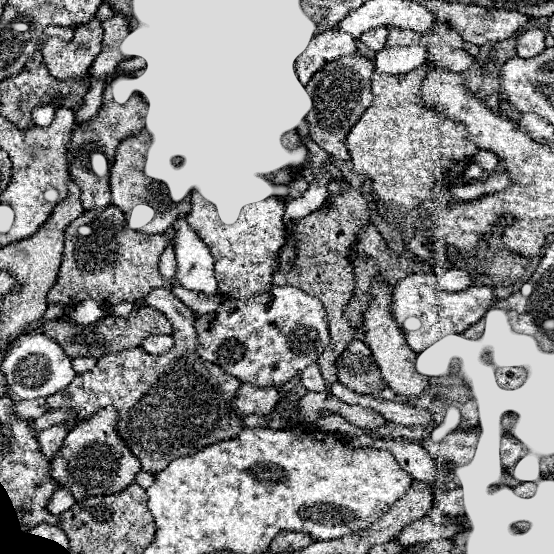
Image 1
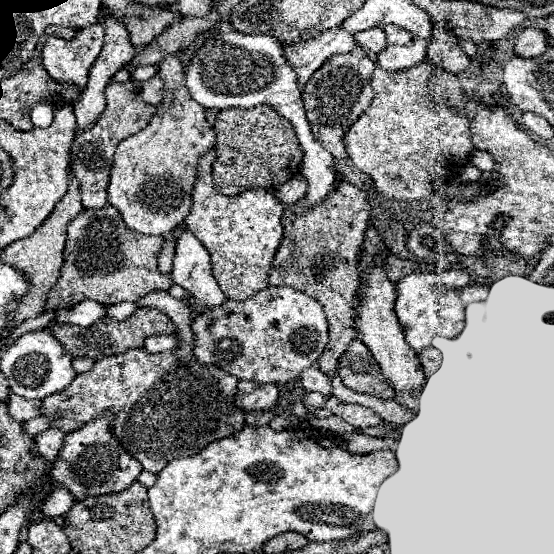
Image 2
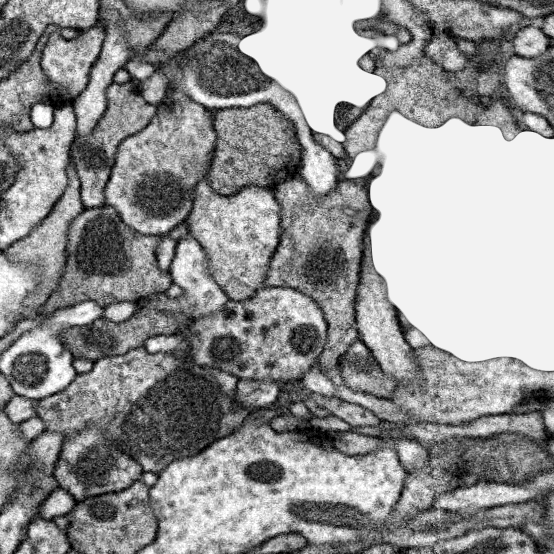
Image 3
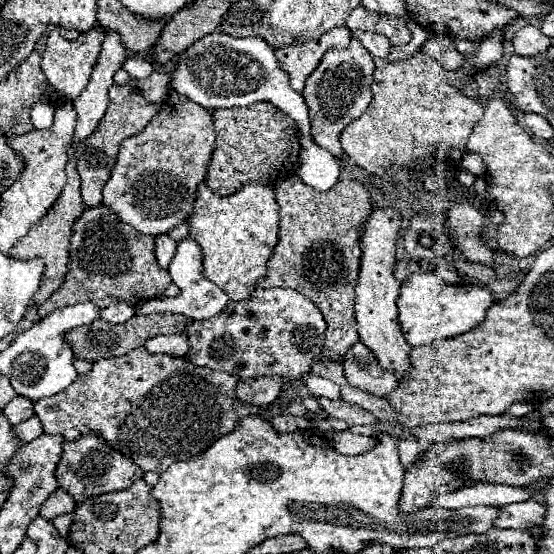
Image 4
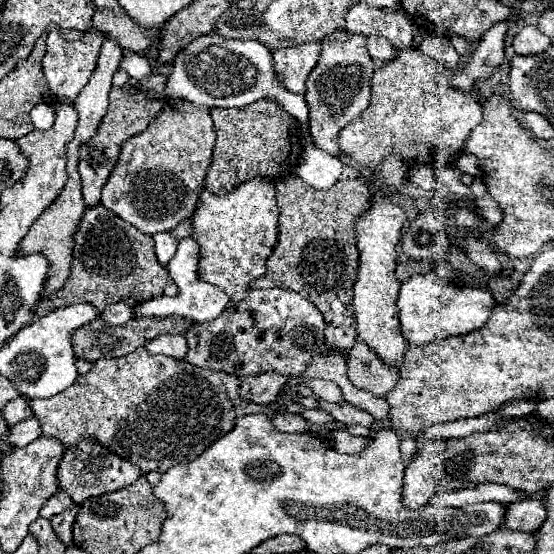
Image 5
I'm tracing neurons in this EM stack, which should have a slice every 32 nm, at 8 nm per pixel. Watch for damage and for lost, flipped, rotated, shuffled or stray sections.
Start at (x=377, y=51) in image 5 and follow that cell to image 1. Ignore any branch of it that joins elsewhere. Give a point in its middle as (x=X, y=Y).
(x=375, y=40)

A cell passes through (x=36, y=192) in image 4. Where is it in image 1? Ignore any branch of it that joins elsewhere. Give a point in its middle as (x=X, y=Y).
(x=39, y=182)

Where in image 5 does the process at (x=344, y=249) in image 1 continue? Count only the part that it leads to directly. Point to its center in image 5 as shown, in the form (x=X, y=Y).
(x=317, y=254)

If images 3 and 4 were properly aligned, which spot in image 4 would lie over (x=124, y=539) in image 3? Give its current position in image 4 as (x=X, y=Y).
(x=124, y=539)

